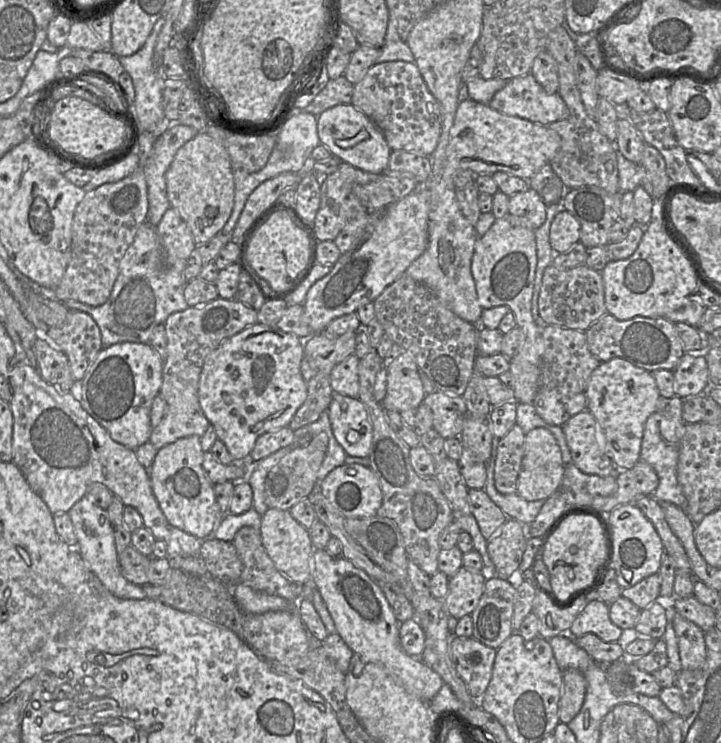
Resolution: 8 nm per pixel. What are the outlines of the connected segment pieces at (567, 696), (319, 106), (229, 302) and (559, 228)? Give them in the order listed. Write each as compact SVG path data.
M575 669L562 672L562 692L559 701L559 722L568 724L580 711L585 695L586 680L584 675Z
M345 76L330 79L314 100L302 111L319 116L325 110L340 104L352 102L354 84Z
M218 297L202 305L189 306L172 313L163 324L154 329L149 345L162 358L163 383L158 396L165 400L166 410L160 422L152 427L149 443L161 448L182 438L201 437L212 430L198 396L204 361L225 340L256 323L256 310L235 299Z
M569 212L558 213L550 226L549 242L555 254L565 253L580 240L580 223Z

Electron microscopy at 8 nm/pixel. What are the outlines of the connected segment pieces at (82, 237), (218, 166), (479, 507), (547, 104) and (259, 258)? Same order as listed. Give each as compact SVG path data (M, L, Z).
M142 168L117 182L86 192L75 208L70 258L63 277L53 289L59 301L73 300L99 306L108 299L119 273L119 265L141 224L147 221L147 184Z
M205 131L186 142L176 153L171 165L166 171L167 197L170 206L177 211L180 218L191 231L195 243L203 244L217 235L227 223L235 197L235 182L231 160L226 149Z
M469 489L468 502L470 514L475 517L486 539L489 539L508 519L483 490Z
M531 74L508 80L489 106L503 114L546 126L569 117L561 96L547 93Z
M277 212L252 236L246 250L248 267L251 267L279 294L288 292L311 266L313 242L286 213Z

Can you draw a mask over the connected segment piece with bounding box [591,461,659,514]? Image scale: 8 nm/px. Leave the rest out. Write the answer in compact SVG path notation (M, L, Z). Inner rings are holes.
M639 461L630 469L620 470L616 476L617 490L614 494L597 498L591 507L608 514L623 504L633 504L638 498L652 496L659 484L656 471L646 462Z

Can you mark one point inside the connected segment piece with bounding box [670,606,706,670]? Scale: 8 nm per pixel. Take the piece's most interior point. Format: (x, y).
(691, 639)

